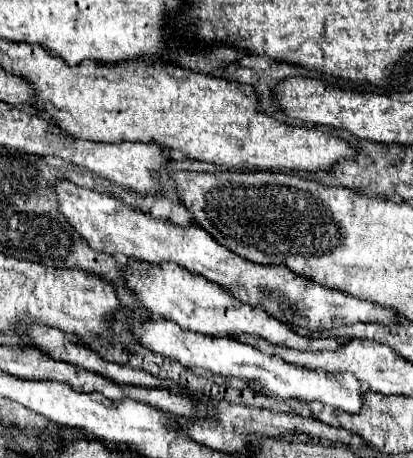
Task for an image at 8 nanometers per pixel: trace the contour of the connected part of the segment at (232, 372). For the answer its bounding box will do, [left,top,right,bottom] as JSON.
[133,320,365,414]

